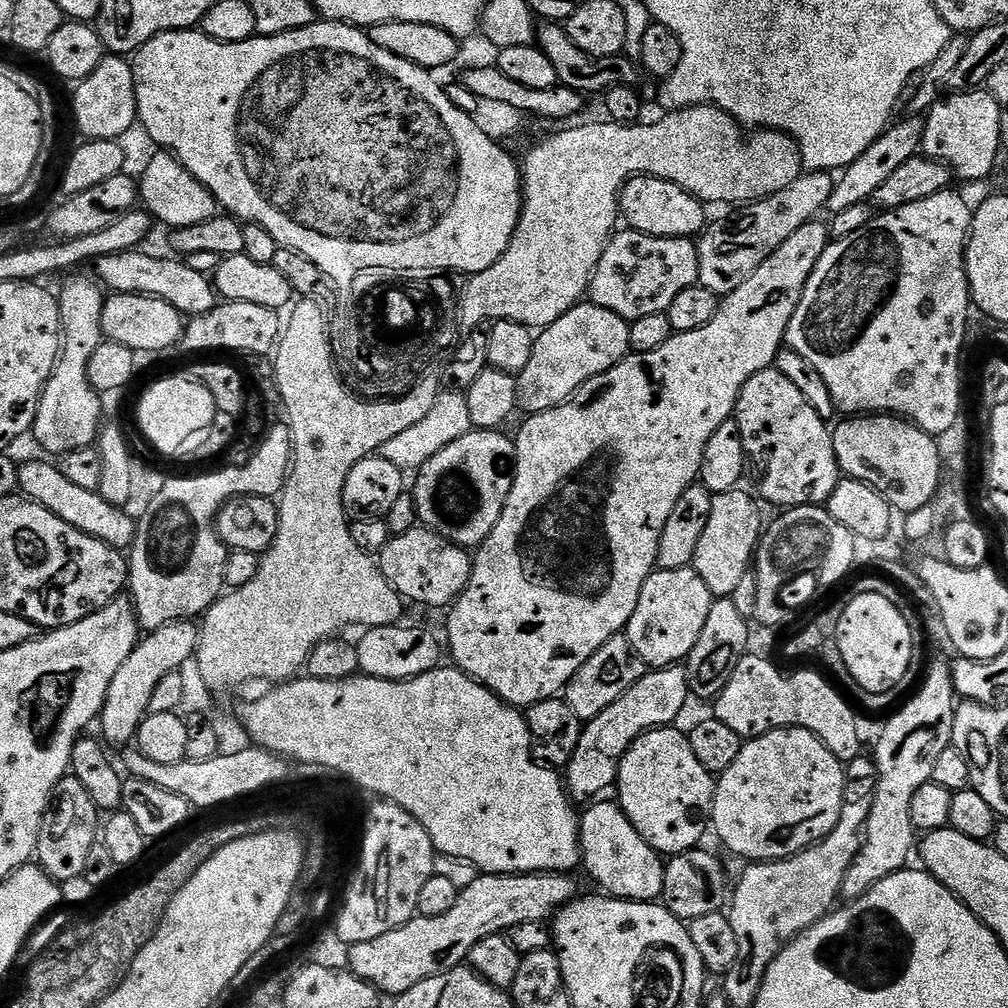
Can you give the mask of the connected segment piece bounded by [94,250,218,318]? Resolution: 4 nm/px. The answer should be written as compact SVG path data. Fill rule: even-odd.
M133 250L122 254L110 254L95 261L95 275L101 285L112 294L138 294L139 296L153 296L170 302L179 310L181 316L191 318L201 316L214 310L218 303L213 281L198 270L190 270L190 266L183 259L167 260L164 256L151 256L145 250Z

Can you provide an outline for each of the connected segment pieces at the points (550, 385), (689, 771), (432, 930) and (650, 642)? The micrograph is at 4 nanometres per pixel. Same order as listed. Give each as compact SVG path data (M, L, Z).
M591 302L575 304L533 339L530 362L516 377L516 402L524 414L545 412L569 400L590 378L608 372L630 352L629 321Z
M669 726L667 728L653 728L652 731L642 734L635 740L634 743L626 750L626 754L620 763L620 772L616 776L614 785L615 791L620 791L618 803L624 812L630 818L630 822L638 830L638 834L642 834L642 838L646 838L646 842L658 853L665 857L671 858L679 854L679 852L689 852L690 849L697 847L701 843L700 840L704 836L704 831L707 833L710 828L710 817L712 814L712 799L716 793L716 780L713 773L706 770L706 766L702 766L702 762L698 762L698 758L694 758L694 750L690 750L690 742L687 735L682 731L679 732L679 727Z
M517 872L511 876L477 875L470 886L460 889L458 902L446 914L438 914L438 918L426 918L415 915L398 930L390 930L390 934L382 934L382 938L370 938L370 942L358 942L347 949L347 967L355 976L370 982L385 997L401 996L406 990L418 986L426 978L434 978L451 968L461 967L467 961L470 950L482 942L487 936L498 936L507 933L509 928L518 926L518 922L544 922L560 911L564 905L575 900L578 895L573 877L559 872Z
M691 566L678 570L662 568L651 572L642 586L642 594L638 594L638 606L634 606L634 614L626 629L628 641L637 660L652 670L683 665L706 627L706 618L710 615L713 599L710 586L706 586L706 582L698 578L696 569Z

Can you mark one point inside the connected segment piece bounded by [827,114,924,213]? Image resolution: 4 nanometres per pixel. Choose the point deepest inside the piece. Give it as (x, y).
(858, 184)

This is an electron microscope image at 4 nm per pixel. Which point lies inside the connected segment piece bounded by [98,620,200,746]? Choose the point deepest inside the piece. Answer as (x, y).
(165, 650)

